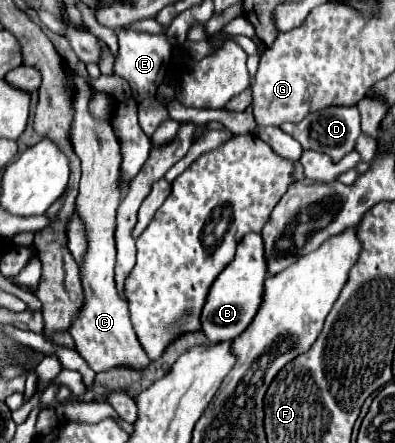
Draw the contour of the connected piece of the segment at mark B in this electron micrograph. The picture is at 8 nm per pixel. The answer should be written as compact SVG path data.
M257 233L245 235L241 245L237 247L237 255L229 267L215 279L203 315L201 315L201 325L203 333L211 343L223 343L223 341L233 341L237 335L241 335L249 323L253 321L253 315L257 315L257 307L261 307L261 291L263 291L263 281L267 279L267 267L265 267L265 249L263 249L263 239Z

